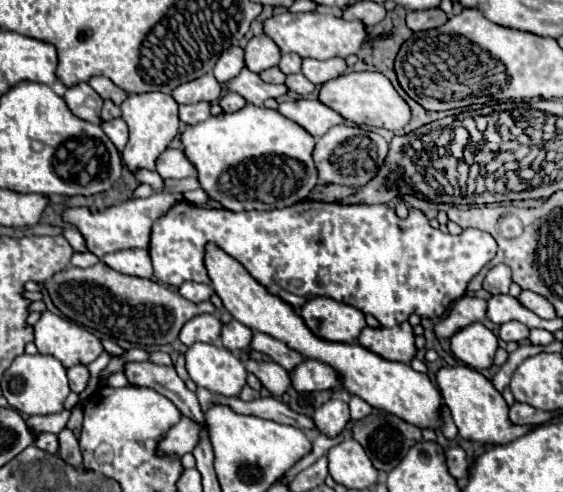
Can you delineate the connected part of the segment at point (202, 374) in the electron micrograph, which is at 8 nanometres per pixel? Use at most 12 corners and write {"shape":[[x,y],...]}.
{"shape":[[196,342],[186,370],[196,386],[238,396],[244,364],[226,348]]}

